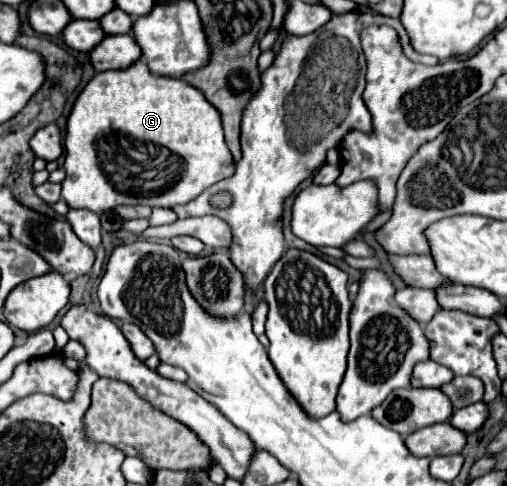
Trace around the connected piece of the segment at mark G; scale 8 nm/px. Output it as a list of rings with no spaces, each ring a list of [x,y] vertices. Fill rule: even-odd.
[[[136,61],[132,65],[128,65],[126,69],[116,69],[116,71],[102,71],[102,73],[96,73],[88,83],[86,87],[80,91],[78,99],[74,101],[74,107],[66,119],[66,135],[64,135],[64,151],[66,151],[66,157],[64,157],[64,171],[66,171],[66,177],[64,181],[60,183],[62,185],[62,199],[68,203],[68,207],[72,209],[90,209],[98,215],[106,213],[106,211],[112,211],[114,207],[118,205],[150,205],[150,207],[174,207],[174,205],[182,205],[182,203],[188,203],[192,199],[196,199],[204,189],[208,189],[210,185],[234,175],[234,163],[232,163],[232,155],[224,143],[224,133],[222,133],[222,125],[220,125],[220,113],[206,101],[206,97],[202,95],[202,91],[198,91],[196,87],[188,85],[186,81],[180,81],[180,79],[174,79],[174,77],[162,77],[162,75],[152,75],[146,67],[144,61]],[[160,151],[162,151],[162,159],[166,157],[168,163],[162,163],[162,169],[160,169]],[[142,173],[156,173],[160,175],[160,183],[152,183],[152,175],[142,175]]]

